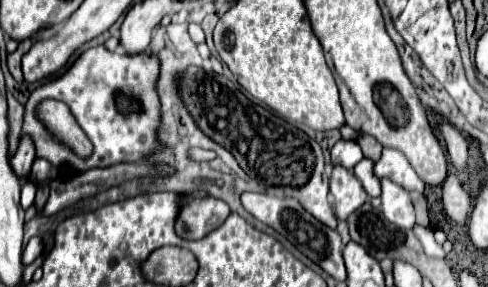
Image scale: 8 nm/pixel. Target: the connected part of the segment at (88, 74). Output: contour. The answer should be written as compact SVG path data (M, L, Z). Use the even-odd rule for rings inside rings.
M104 45L86 49L60 77L36 87L26 103L24 127L22 133L32 135L36 145L36 157L48 159L54 167L68 165L76 171L88 171L92 167L110 167L116 163L134 163L142 157L156 151L160 145L156 141L156 127L160 123L160 103L156 95L156 77L158 77L158 59L146 53L142 55L124 55L110 53ZM116 95L130 95L140 101L140 111L122 115L116 109ZM44 99L64 101L72 115L76 117L82 131L92 141L92 155L88 159L80 159L66 143L54 139L46 125L36 117L36 107ZM144 107L144 111L142 111Z

